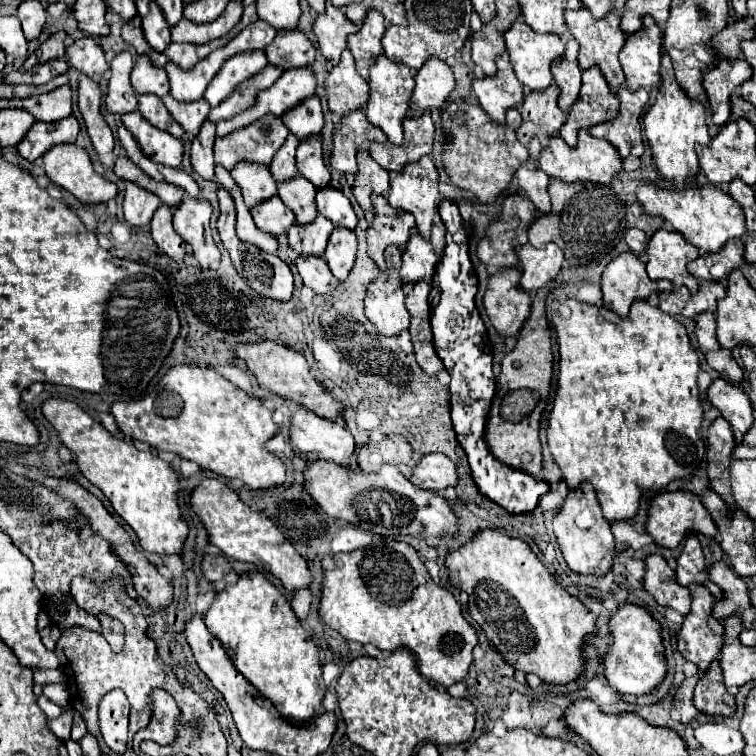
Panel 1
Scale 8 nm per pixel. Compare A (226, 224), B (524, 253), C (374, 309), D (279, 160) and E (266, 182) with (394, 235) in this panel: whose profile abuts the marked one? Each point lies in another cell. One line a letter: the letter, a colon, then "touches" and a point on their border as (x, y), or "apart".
A: apart
B: apart
C: touches (386, 268)
D: apart
E: apart

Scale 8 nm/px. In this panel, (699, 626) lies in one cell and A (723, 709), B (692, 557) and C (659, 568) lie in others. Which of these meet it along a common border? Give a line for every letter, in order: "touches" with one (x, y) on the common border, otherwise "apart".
A: touches (710, 665)
B: touches (706, 588)
C: touches (691, 602)

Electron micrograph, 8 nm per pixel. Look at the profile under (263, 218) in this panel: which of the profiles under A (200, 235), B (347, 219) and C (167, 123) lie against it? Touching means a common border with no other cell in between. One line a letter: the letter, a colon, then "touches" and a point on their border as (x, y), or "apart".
A: apart
B: apart
C: apart

